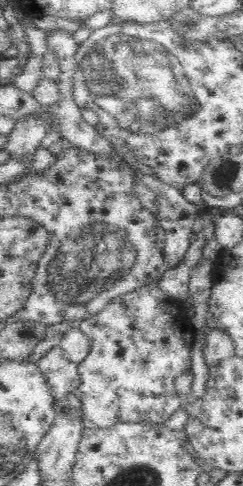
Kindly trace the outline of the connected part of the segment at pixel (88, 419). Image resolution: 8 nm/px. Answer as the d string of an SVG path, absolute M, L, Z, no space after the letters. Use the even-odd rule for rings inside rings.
M157 281L113 298L99 313L78 324L91 340L89 353L78 364L80 386L75 392L81 402L84 428L109 427L122 422L164 424L180 406L186 404L176 389L176 378L191 370L194 331L186 309L164 292Z

